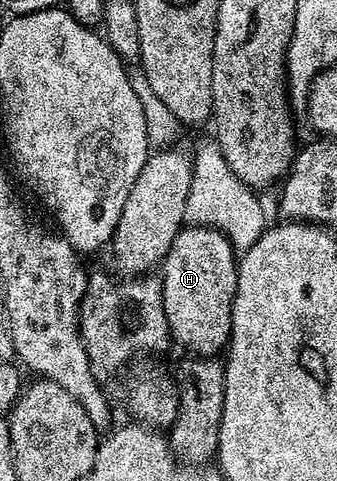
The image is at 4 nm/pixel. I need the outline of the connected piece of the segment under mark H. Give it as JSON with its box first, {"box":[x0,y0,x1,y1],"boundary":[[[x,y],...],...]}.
{"box":[161,226,237,357],"boundary":[[[184,226],[177,233],[169,253],[161,264],[163,281],[163,304],[165,317],[169,321],[171,339],[181,346],[188,347],[195,357],[215,357],[219,350],[226,348],[231,341],[231,318],[233,301],[237,293],[237,252],[223,232],[215,227]]]}

